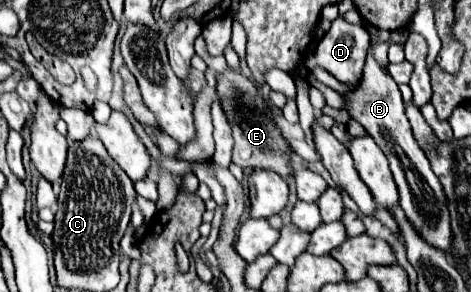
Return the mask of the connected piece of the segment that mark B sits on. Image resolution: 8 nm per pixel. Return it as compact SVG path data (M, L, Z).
M372 49L368 53L368 61L364 65L364 79L362 79L360 89L356 89L356 93L346 95L346 99L348 99L348 107L346 107L348 113L366 129L368 135L372 135L376 145L388 157L394 181L398 185L400 205L402 205L406 217L410 219L410 223L430 245L450 253L452 231L450 231L450 215L448 215L442 185L440 185L438 177L432 173L424 151L420 149L420 145L416 143L416 139L412 135L412 127L404 113L404 103L402 103L398 85L378 65L378 61L372 55Z

